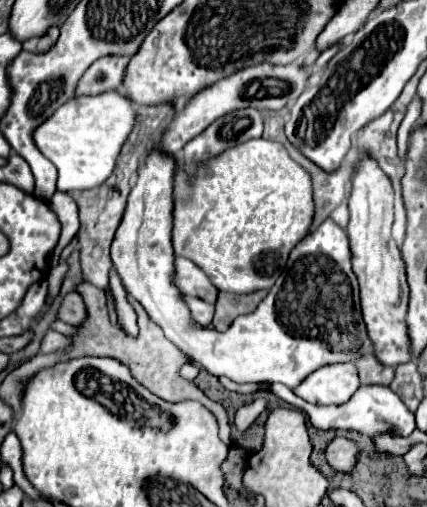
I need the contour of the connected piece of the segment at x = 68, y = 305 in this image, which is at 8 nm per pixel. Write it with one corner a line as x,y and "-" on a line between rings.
76,291
64,295
58,309
58,319
68,325
76,325
80,323
80,319
84,319
84,301
80,299
80,295
76,295

